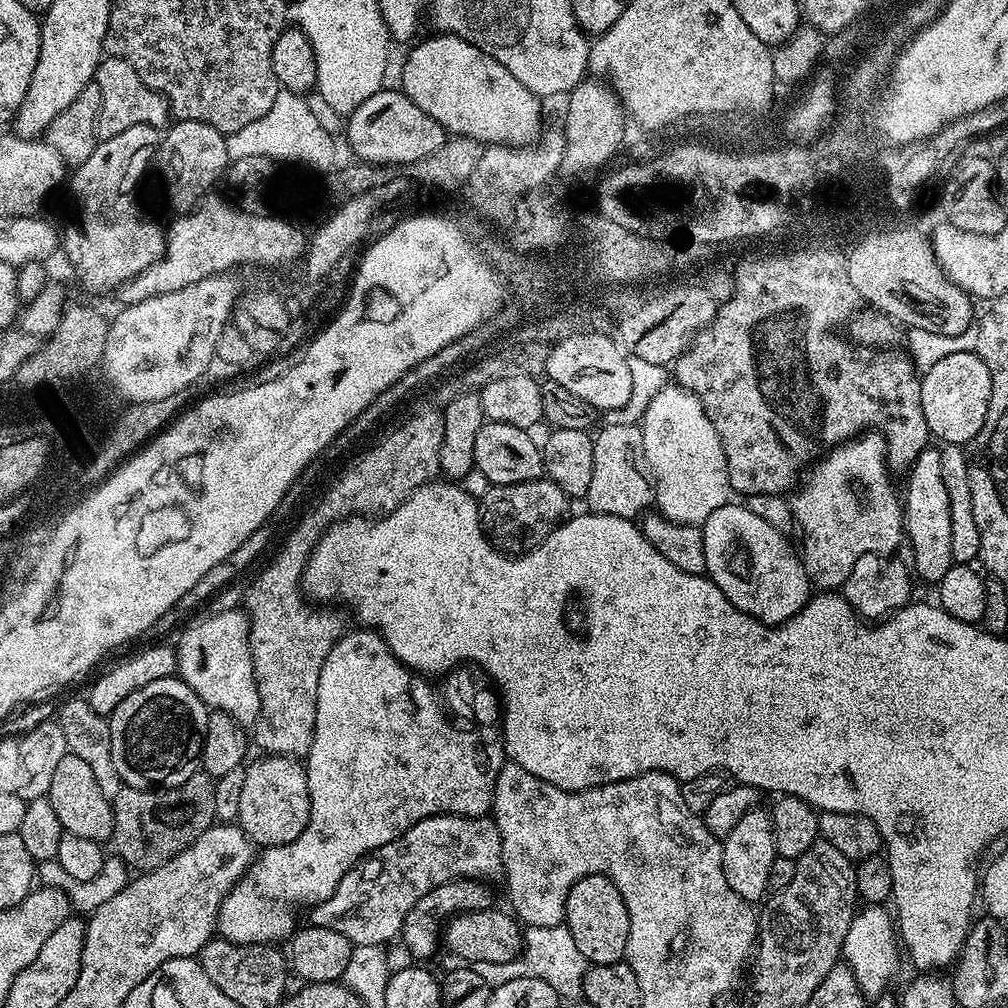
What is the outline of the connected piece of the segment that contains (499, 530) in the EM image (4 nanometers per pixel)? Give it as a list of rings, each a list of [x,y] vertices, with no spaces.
[[[541,478],[530,482],[518,482],[517,484],[497,484],[487,489],[489,492],[484,497],[479,497],[480,527],[484,535],[492,542],[493,548],[499,548],[505,554],[527,554],[533,548],[538,548],[540,543],[564,523],[569,515],[568,504],[570,498],[553,480]]]

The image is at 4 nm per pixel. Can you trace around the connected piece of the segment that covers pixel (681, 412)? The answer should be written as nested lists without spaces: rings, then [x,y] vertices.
[[[675,382],[665,383],[658,394],[650,402],[644,412],[642,421],[642,442],[646,450],[648,467],[652,469],[652,481],[656,484],[656,503],[659,515],[665,516],[675,524],[703,525],[714,510],[729,503],[733,495],[726,466],[726,454],[722,450],[722,442],[718,438],[718,430],[714,430],[714,422],[706,414],[699,398],[693,392],[687,392]]]

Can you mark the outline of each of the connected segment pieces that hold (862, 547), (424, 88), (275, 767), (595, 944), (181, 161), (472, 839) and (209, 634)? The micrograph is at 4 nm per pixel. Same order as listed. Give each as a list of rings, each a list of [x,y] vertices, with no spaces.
[[[871,430],[853,438],[847,440],[844,444],[839,444],[838,447],[831,449],[827,454],[819,457],[811,465],[811,468],[807,471],[807,474],[803,477],[802,483],[795,489],[796,497],[791,497],[790,503],[792,505],[792,518],[795,527],[800,528],[800,532],[804,535],[804,552],[802,548],[802,559],[804,561],[804,568],[808,572],[809,581],[817,589],[820,590],[840,590],[843,589],[846,578],[850,578],[850,570],[854,570],[854,562],[858,562],[858,558],[862,558],[862,554],[878,554],[883,556],[885,554],[892,554],[896,547],[899,546],[900,540],[905,539],[906,529],[904,526],[904,510],[902,507],[901,497],[896,496],[896,488],[892,485],[893,477],[888,471],[888,446],[884,443],[883,436],[879,432],[873,432]]]
[[[432,34],[429,40],[421,44],[413,43],[408,57],[404,60],[404,69],[400,72],[402,91],[434,122],[438,122],[445,133],[453,137],[465,136],[468,139],[476,139],[485,146],[493,144],[507,144],[509,146],[523,146],[535,144],[542,135],[540,128],[540,104],[541,97],[536,96],[502,62],[498,62],[490,54],[486,54],[478,45],[470,40],[464,40],[460,36],[451,34]]]
[[[264,754],[245,770],[245,782],[239,795],[238,826],[249,841],[261,849],[286,846],[306,830],[310,818],[310,794],[305,765],[291,756]]]
[[[594,874],[574,882],[566,898],[564,924],[589,965],[619,964],[625,959],[626,942],[630,934],[630,914],[626,910],[626,902],[622,902],[622,894],[618,894],[618,886],[614,886],[610,878]]]
[[[176,120],[163,133],[158,149],[158,172],[160,168],[160,180],[173,213],[183,214],[197,207],[211,193],[208,191],[221,183],[229,163],[225,133],[206,126],[206,122]]]
[[[431,816],[355,864],[338,882],[334,894],[311,909],[311,923],[338,930],[354,946],[388,946],[399,937],[414,902],[422,894],[430,894],[434,886],[451,880],[499,881],[503,874],[502,842],[495,820],[488,816]]]
[[[231,608],[208,614],[205,620],[191,624],[183,629],[180,641],[174,644],[176,672],[180,679],[202,698],[209,710],[224,712],[241,726],[255,725],[260,718],[260,703],[258,686],[254,682],[247,615],[240,608]]]

